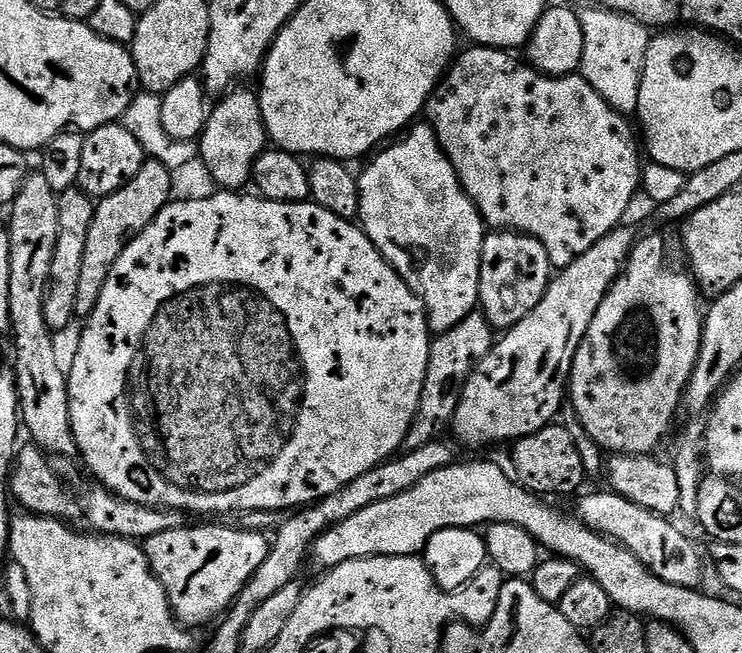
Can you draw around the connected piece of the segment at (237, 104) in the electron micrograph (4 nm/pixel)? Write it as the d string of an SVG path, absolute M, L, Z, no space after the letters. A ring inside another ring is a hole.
M233 87L224 93L211 105L208 113L208 120L205 122L204 132L198 139L199 160L204 163L206 170L214 178L217 189L220 190L240 190L244 183L252 180L252 171L257 160L269 147L268 131L264 125L264 119L260 113L260 97L255 91L248 88Z

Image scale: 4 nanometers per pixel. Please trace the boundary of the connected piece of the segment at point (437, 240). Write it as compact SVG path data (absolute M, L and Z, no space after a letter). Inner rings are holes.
M427 122L413 123L403 134L397 135L391 142L385 143L368 162L369 164L361 172L360 170L358 172L360 185L359 227L364 229L364 233L368 235L370 242L374 242L374 246L380 251L381 256L388 259L389 269L404 281L405 288L409 288L412 295L420 299L422 311L428 315L429 329L433 333L439 334L458 326L458 322L462 322L462 318L466 318L472 312L477 311L480 303L480 263L482 262L482 246L486 235L486 225L483 218L480 217L480 211L474 206L474 202L466 194L464 187L460 185L460 179L450 162L450 158L446 158L431 124Z

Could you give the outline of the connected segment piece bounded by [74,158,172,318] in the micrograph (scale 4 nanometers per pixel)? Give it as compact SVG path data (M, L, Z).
M148 158L145 159L142 170L138 170L138 174L134 174L134 178L130 182L126 182L126 186L122 186L122 190L103 197L96 204L94 222L90 222L90 234L86 238L86 255L82 257L82 274L78 277L78 299L74 301L77 317L86 318L94 310L94 306L98 306L102 286L106 286L106 278L110 278L110 270L114 270L114 262L118 262L122 250L126 250L129 242L142 230L146 230L146 226L150 226L150 222L154 222L156 215L171 200L172 170L163 165L161 161Z

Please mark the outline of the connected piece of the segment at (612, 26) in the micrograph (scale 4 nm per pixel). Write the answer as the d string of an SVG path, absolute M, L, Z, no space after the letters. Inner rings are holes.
M593 6L579 13L584 35L584 49L579 75L602 94L602 98L615 112L632 114L636 111L640 93L640 75L644 69L644 59L650 39L645 25L623 16L620 12L610 12L606 8Z

